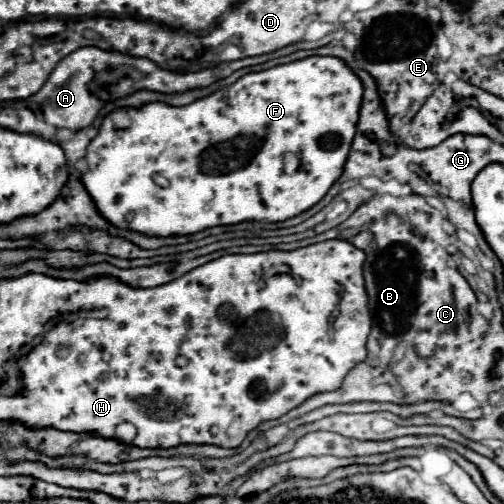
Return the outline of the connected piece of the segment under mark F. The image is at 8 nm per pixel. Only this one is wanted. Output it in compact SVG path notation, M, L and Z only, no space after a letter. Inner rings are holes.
M312 55L300 61L292 61L286 65L276 65L266 71L256 71L240 77L230 87L218 89L208 97L202 97L190 105L184 107L172 107L166 103L146 103L142 107L126 107L124 111L118 109L114 113L108 113L100 125L98 135L90 141L86 149L86 161L88 161L88 173L82 177L82 183L86 185L88 193L92 195L94 203L98 205L98 211L116 227L140 231L144 235L156 235L156 237L168 237L168 235L192 235L208 227L216 225L232 225L240 221L286 221L294 215L300 215L314 207L334 185L334 181L342 175L344 163L350 153L350 145L356 133L356 123L360 117L362 107L362 95L364 85L360 77L340 59L340 57L320 57ZM286 153L298 153L300 155L300 171L296 175L286 175L282 167L282 157Z

